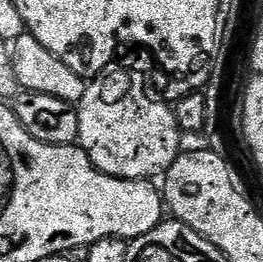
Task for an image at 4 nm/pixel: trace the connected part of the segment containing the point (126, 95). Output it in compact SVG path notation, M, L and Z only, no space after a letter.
M130 67L93 78L84 99L78 101L76 121L77 117L77 144L95 167L113 177L133 181L161 178L183 148L184 133L178 128L175 110L155 96L142 72Z

